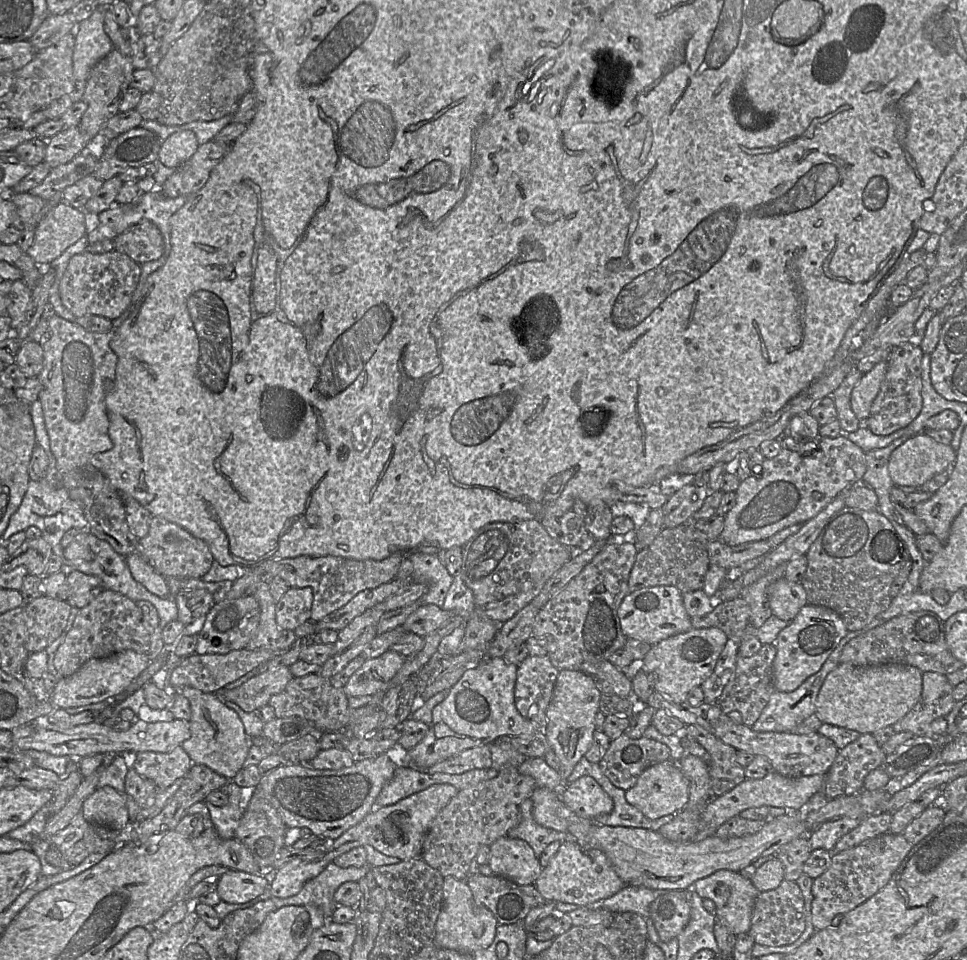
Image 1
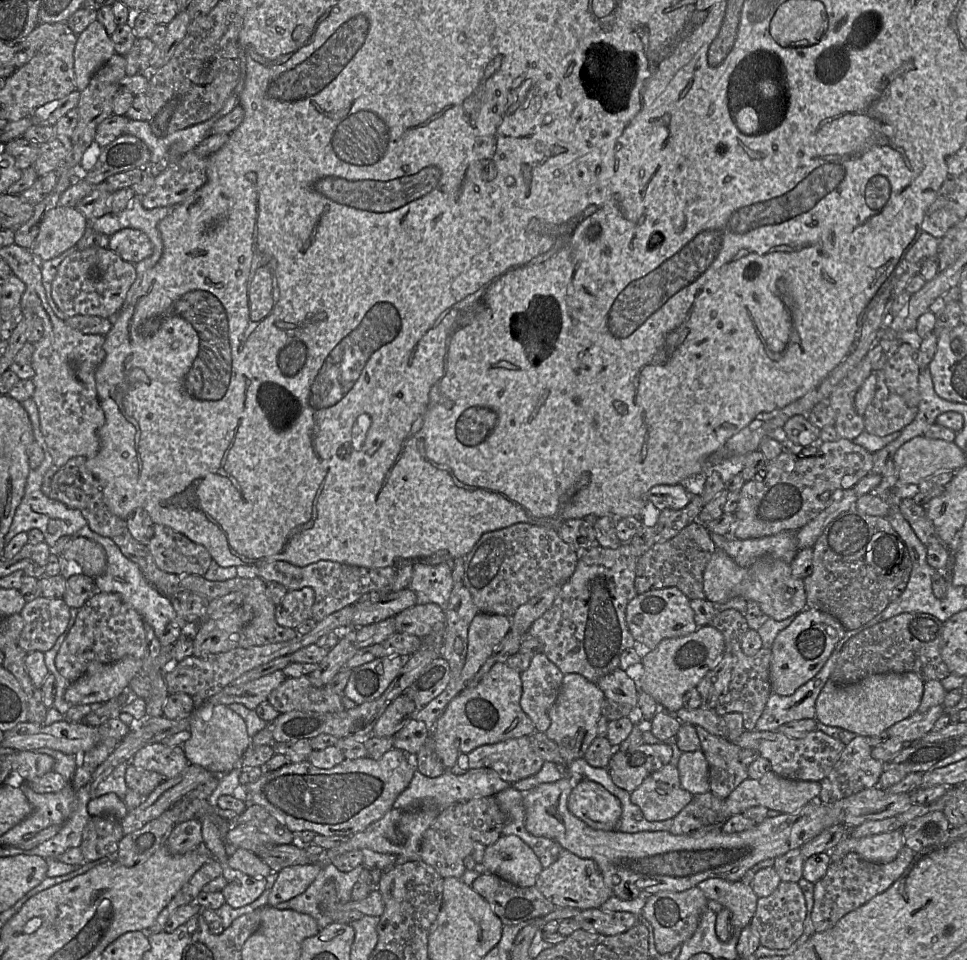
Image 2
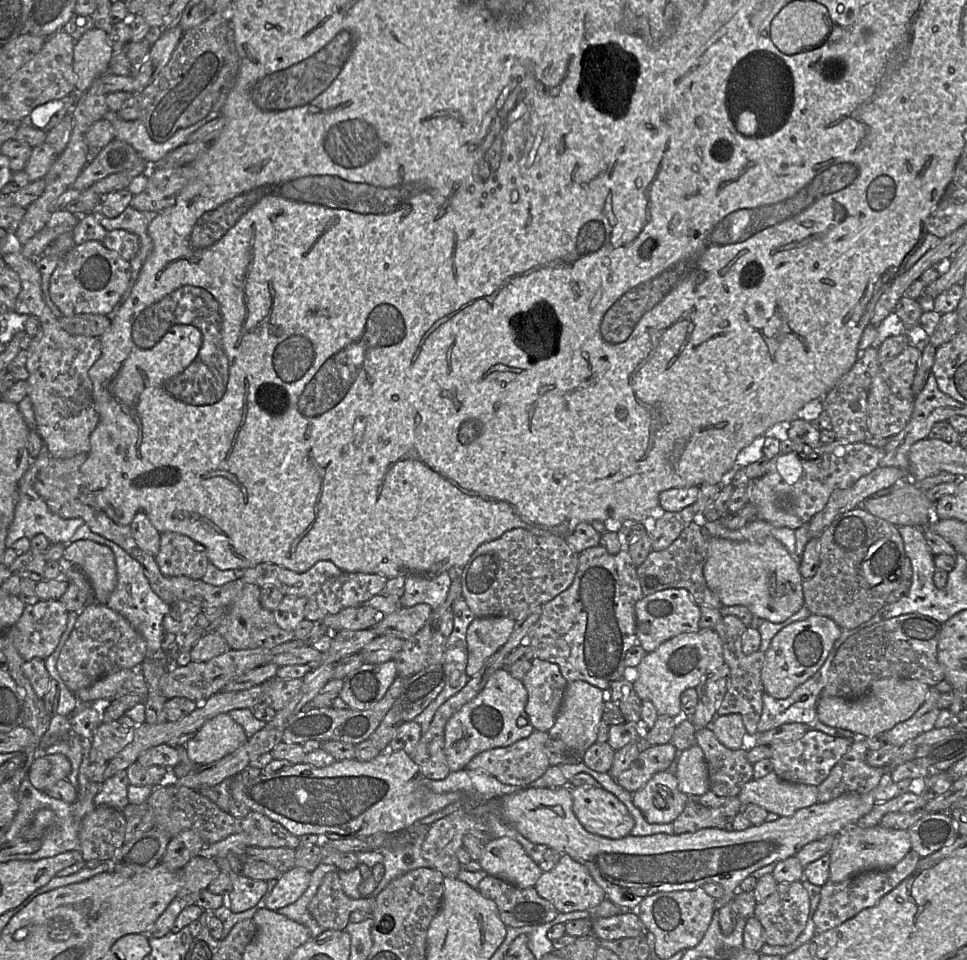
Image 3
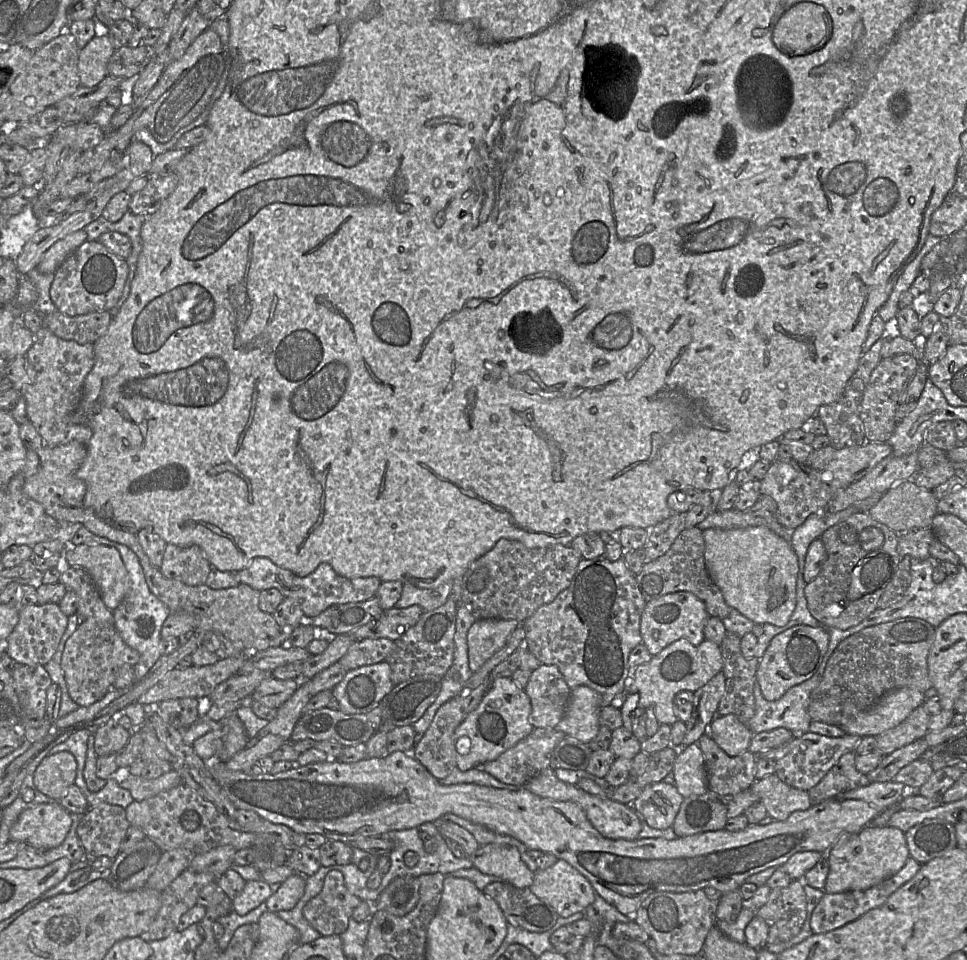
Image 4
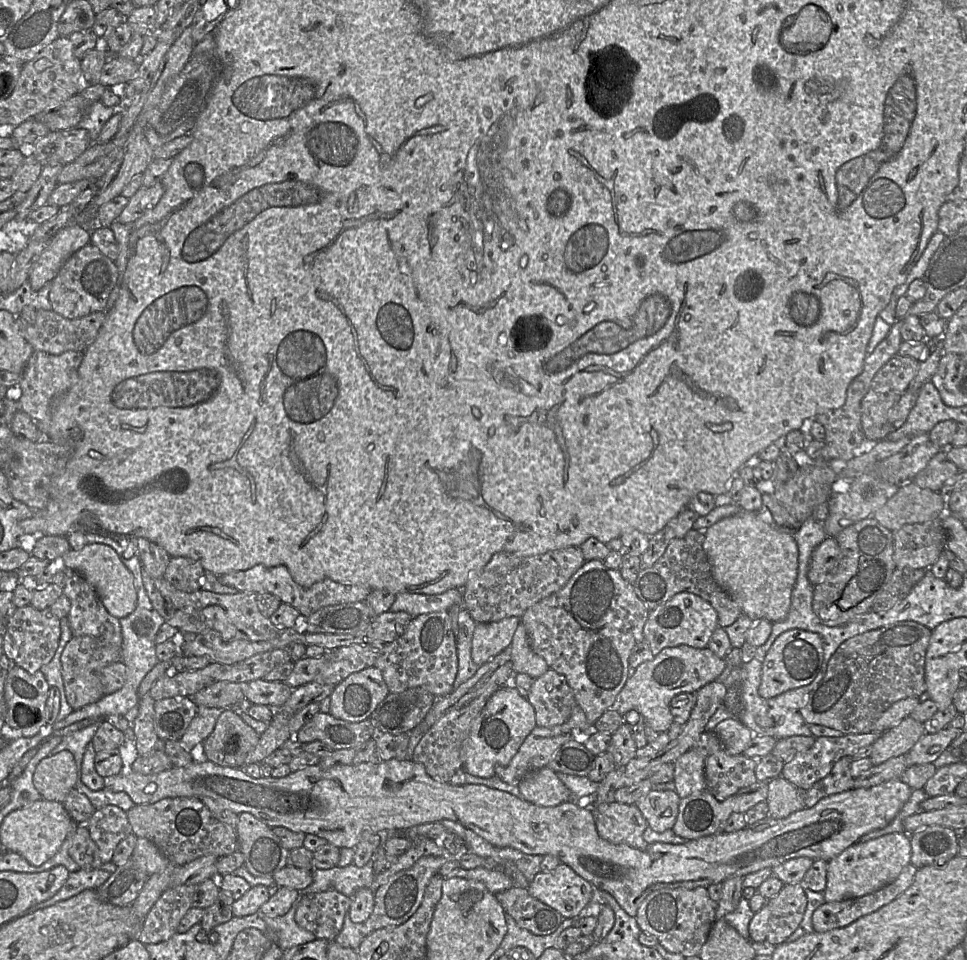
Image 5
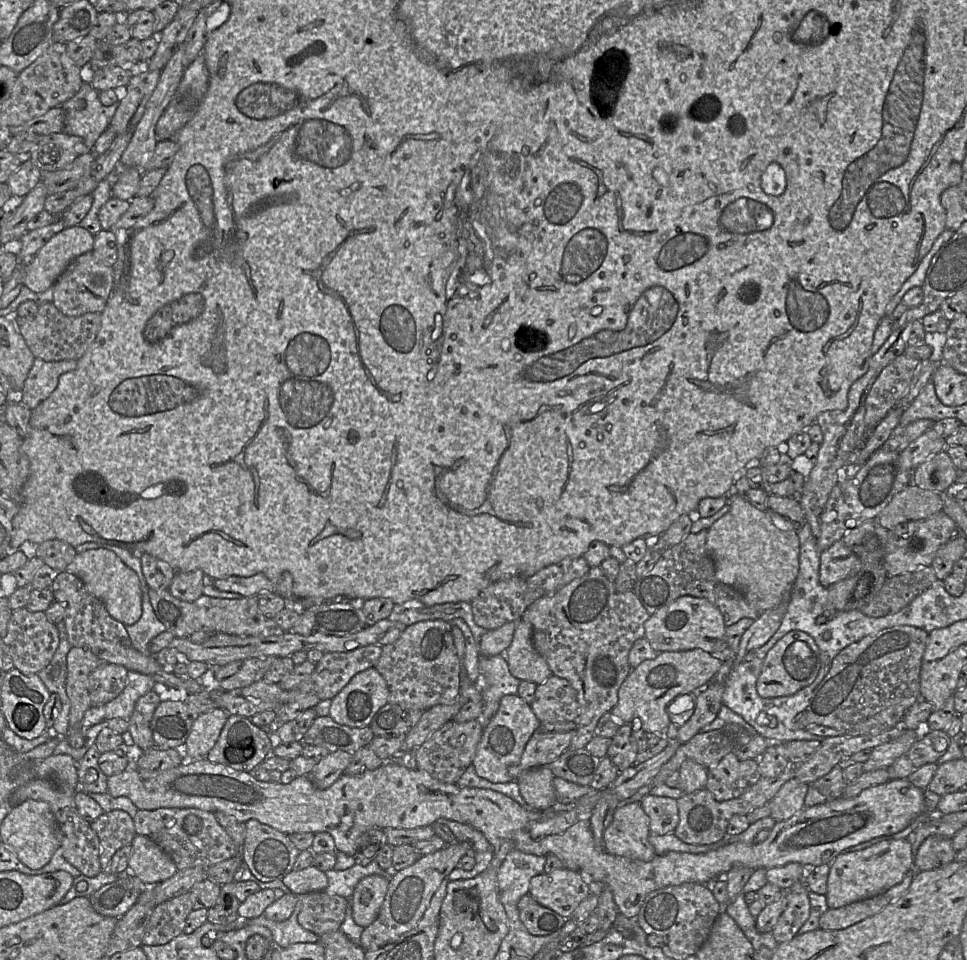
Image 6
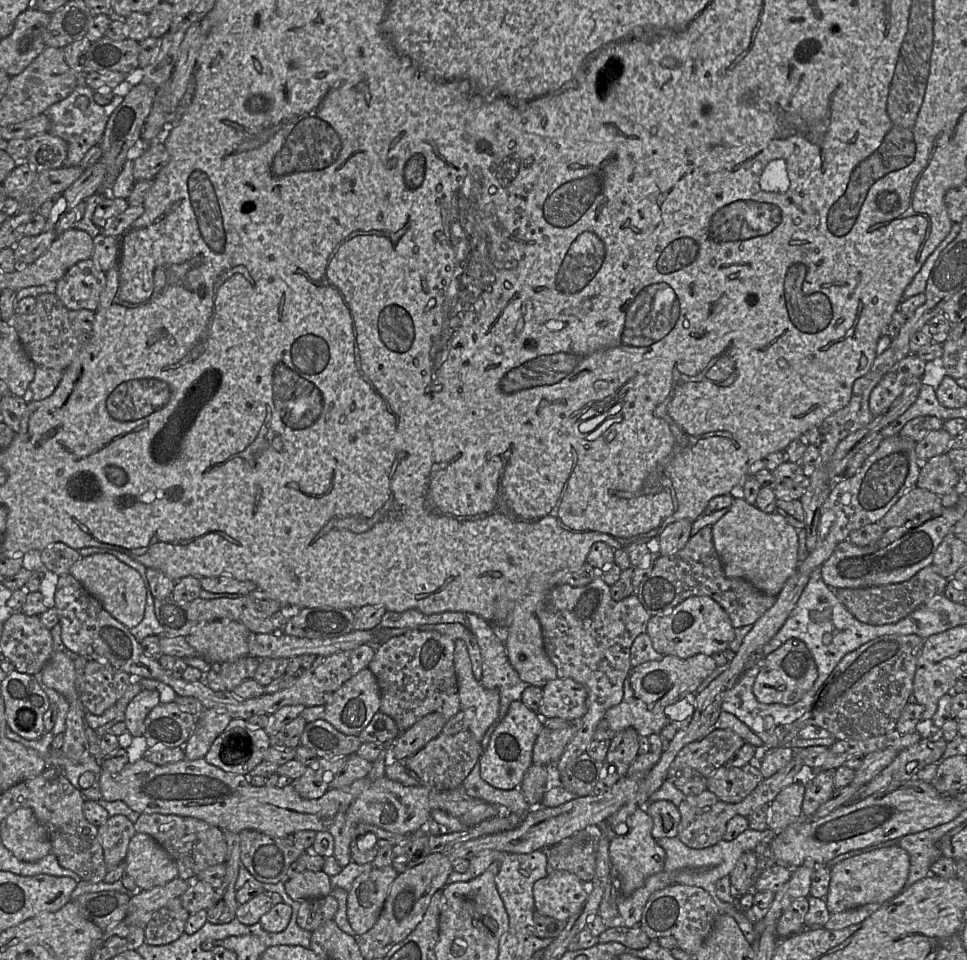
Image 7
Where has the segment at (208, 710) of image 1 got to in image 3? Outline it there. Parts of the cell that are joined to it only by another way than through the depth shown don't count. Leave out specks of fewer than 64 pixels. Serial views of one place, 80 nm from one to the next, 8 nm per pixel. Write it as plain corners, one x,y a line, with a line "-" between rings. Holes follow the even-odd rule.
229,713
204,723
185,745
188,758
196,765
216,762
244,745
248,737

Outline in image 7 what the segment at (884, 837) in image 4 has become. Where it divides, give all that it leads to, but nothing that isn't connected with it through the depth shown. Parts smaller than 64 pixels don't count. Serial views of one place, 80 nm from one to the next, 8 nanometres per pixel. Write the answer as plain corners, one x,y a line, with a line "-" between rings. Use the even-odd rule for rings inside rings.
901,847
874,849
843,861
831,868
826,905
831,914
844,912
870,903
884,904
903,889
909,875
910,857

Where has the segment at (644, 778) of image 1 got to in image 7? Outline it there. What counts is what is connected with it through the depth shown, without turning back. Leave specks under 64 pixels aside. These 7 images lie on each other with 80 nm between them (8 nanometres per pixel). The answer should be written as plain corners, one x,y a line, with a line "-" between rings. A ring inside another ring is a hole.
659,800
650,802
645,807
653,821
652,836
655,840
677,836
681,820
677,806
670,801

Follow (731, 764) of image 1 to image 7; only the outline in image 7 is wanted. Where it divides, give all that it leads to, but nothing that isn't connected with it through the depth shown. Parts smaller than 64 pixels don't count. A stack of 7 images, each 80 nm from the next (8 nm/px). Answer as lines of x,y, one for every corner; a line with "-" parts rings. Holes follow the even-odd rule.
756,762
742,767
721,766
706,778
707,789
726,803
746,798
764,779

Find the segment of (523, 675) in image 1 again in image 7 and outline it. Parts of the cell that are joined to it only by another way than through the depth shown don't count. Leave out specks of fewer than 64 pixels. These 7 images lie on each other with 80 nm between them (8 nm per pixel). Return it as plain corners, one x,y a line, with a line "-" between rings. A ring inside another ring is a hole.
556,678
542,688
542,703
537,712
542,719
582,718
587,711
587,691
571,678

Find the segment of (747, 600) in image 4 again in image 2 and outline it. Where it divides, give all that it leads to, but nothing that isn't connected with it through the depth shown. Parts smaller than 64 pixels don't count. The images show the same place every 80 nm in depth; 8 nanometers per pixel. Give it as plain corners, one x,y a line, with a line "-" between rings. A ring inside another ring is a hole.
721,549
715,550
703,574
706,599
712,603
725,603
735,597
753,600
771,619
785,620
806,608
803,579
792,575
790,564
780,559
761,557
750,567
741,567

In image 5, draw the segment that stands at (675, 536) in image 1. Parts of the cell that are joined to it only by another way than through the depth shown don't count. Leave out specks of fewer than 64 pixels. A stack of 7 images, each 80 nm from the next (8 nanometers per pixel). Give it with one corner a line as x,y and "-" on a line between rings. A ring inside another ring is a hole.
691,529
684,537
674,538
662,557
651,567
640,570
634,590
649,611
681,592
693,593
709,602
718,614
721,628
732,625
743,613
740,606
717,584
703,548
705,530

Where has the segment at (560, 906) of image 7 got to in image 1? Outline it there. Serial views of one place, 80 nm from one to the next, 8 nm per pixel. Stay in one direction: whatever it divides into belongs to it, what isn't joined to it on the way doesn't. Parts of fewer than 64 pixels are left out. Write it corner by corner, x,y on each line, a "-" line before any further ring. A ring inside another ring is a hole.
575,840
561,843
556,855
543,868
535,886
547,902
571,903
586,908
597,906
626,887
602,851
584,850

